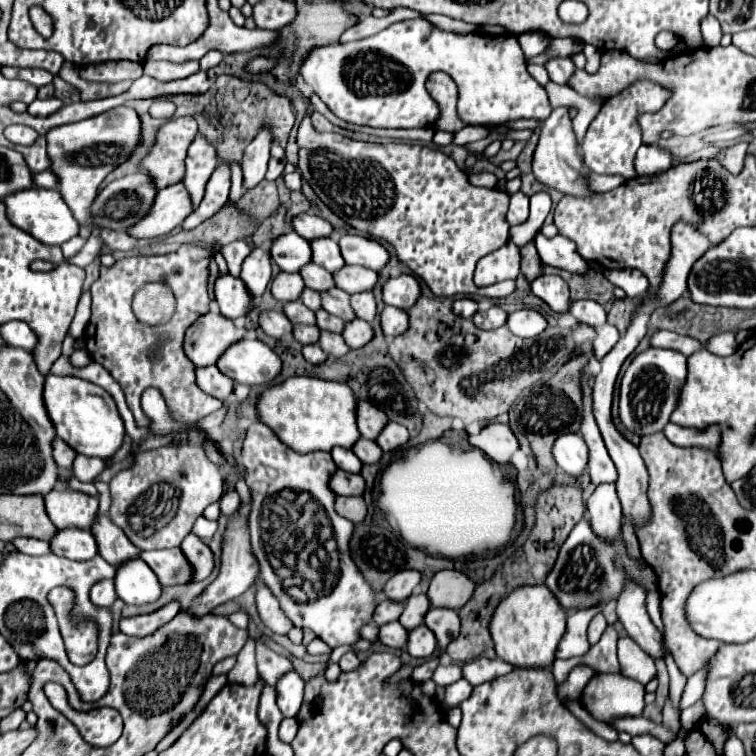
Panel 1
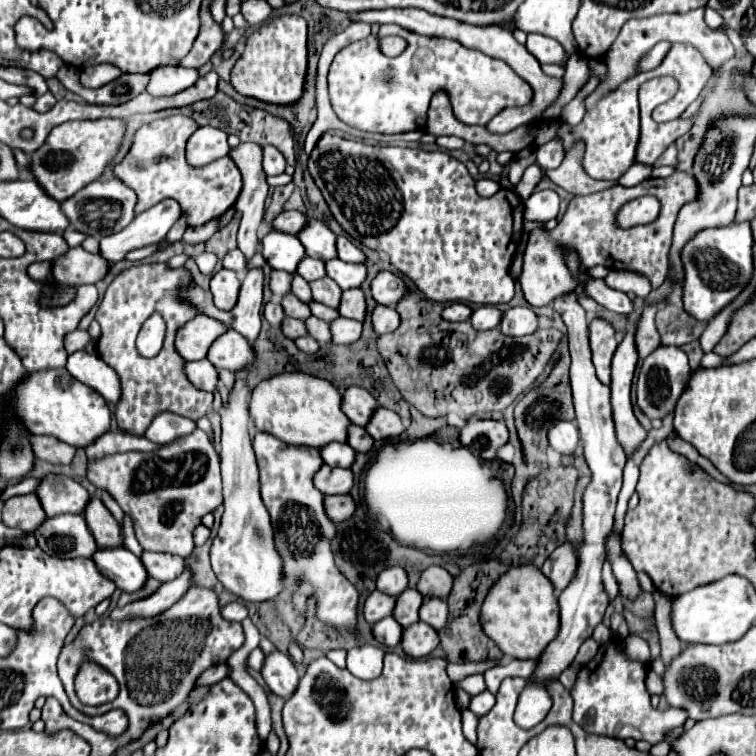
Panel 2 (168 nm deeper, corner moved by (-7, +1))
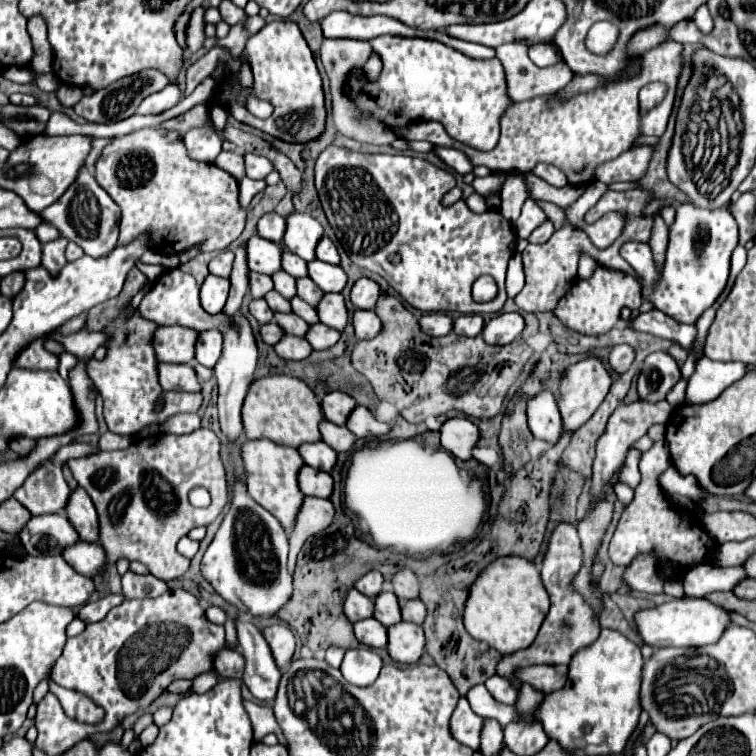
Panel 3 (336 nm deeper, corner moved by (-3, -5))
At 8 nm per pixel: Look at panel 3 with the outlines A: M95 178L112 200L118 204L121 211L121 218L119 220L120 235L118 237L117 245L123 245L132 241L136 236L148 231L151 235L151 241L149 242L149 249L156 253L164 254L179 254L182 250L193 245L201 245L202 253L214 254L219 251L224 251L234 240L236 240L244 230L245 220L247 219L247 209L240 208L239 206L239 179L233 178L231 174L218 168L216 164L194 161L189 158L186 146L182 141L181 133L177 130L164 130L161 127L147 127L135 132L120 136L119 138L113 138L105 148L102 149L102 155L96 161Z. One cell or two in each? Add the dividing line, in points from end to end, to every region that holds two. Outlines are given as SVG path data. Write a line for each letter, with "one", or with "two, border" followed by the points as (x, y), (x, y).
A: one

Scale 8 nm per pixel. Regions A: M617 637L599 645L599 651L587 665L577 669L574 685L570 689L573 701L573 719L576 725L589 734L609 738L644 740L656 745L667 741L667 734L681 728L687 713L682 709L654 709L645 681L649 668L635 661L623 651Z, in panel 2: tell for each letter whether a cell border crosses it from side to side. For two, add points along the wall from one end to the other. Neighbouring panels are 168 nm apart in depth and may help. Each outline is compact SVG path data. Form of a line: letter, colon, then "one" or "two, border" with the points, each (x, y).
A: one

